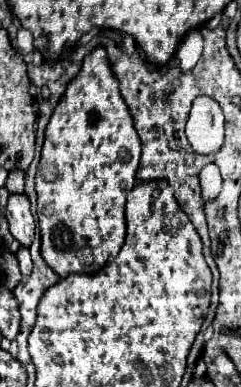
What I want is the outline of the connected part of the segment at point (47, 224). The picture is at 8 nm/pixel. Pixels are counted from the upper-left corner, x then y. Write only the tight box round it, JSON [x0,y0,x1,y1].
[35,45,139,277]

